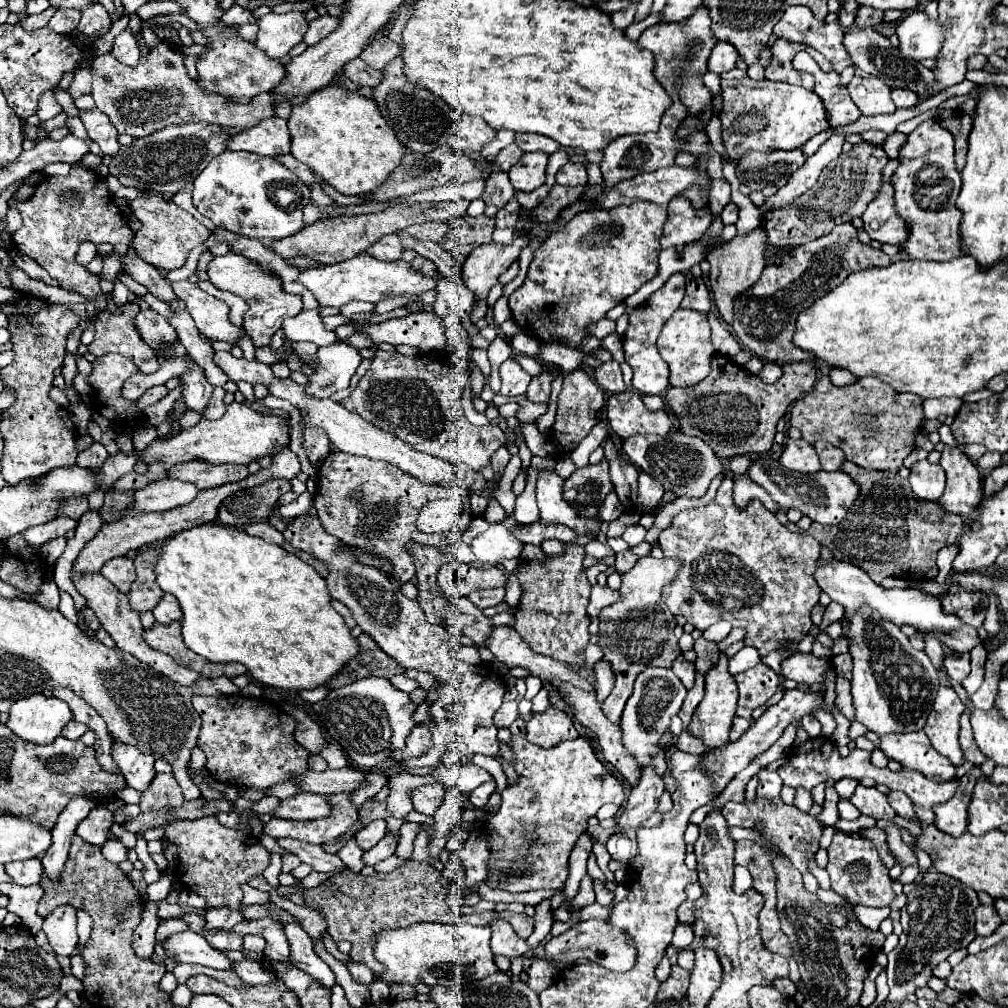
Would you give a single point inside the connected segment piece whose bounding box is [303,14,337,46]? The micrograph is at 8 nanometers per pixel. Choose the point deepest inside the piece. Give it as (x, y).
(320, 27)

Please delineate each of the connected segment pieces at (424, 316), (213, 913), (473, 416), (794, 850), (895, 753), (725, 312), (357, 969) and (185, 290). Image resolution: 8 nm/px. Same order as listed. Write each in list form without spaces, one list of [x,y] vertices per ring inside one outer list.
[[[433,312],[407,314],[379,324],[361,324],[359,332],[367,334],[375,346],[389,342],[393,346],[407,344],[423,352],[441,350],[445,346],[445,326],[443,320]]]
[[[213,908],[205,914],[207,930],[231,930],[237,922],[241,922],[241,912],[233,912],[229,908]]]
[[[468,385],[465,388],[465,392],[462,395],[461,399],[461,405],[463,406],[463,411],[465,414],[465,417],[471,424],[476,426],[484,426],[488,425],[490,423],[489,419],[486,417],[486,415],[478,413],[474,408],[472,404],[472,398],[471,398],[471,386]]]
[[[753,798],[753,800],[747,800],[745,804],[725,804],[721,814],[725,816],[727,826],[753,828],[753,824],[763,822],[763,826],[765,826],[763,836],[767,840],[771,840],[773,844],[781,846],[781,852],[793,862],[793,866],[801,874],[811,872],[807,864],[815,856],[815,852],[819,850],[819,838],[823,836],[823,828],[825,828],[815,816],[811,816],[811,814],[807,814],[807,812],[795,808],[795,806],[787,806],[781,798],[773,798],[773,800]]]
[[[923,730],[903,736],[885,736],[881,738],[881,744],[877,744],[877,748],[883,750],[887,758],[897,760],[901,766],[921,770],[927,778],[933,778],[935,782],[953,780],[957,774],[955,764],[933,748]]]
[[[757,226],[753,232],[735,236],[733,240],[725,242],[721,248],[709,252],[709,256],[707,256],[707,262],[711,266],[709,284],[711,284],[713,300],[719,308],[721,318],[729,324],[733,320],[733,298],[737,294],[745,292],[747,288],[751,288],[757,282],[757,278],[761,276],[761,270],[765,266],[765,246],[767,246],[767,230]]]
[[[351,962],[351,964],[347,964],[347,968],[349,968],[349,972],[351,972],[351,976],[353,976],[355,982],[359,982],[359,984],[363,984],[367,988],[375,982],[375,974],[369,968],[365,968],[363,964]]]
[[[189,280],[173,282],[171,286],[177,298],[187,304],[187,310],[191,312],[191,318],[203,336],[227,342],[231,346],[239,344],[241,338],[247,336],[243,328],[237,328],[229,320],[229,306],[223,300],[205,294],[197,284],[191,284]]]

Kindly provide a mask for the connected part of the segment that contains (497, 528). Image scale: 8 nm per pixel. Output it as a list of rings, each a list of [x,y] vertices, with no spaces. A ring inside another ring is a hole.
[[[493,524],[487,532],[479,534],[471,542],[471,550],[481,562],[499,564],[503,560],[519,558],[523,550],[523,542],[519,542],[515,534],[507,530],[503,524]]]

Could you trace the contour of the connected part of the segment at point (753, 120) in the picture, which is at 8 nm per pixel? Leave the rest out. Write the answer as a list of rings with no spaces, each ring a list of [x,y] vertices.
[[[751,78],[721,82],[723,88],[723,108],[719,112],[719,120],[723,124],[721,138],[727,152],[727,162],[739,164],[741,158],[749,152],[769,154],[773,150],[793,150],[803,146],[809,138],[829,128],[827,114],[821,98],[799,86],[791,86],[787,82],[755,82]]]

